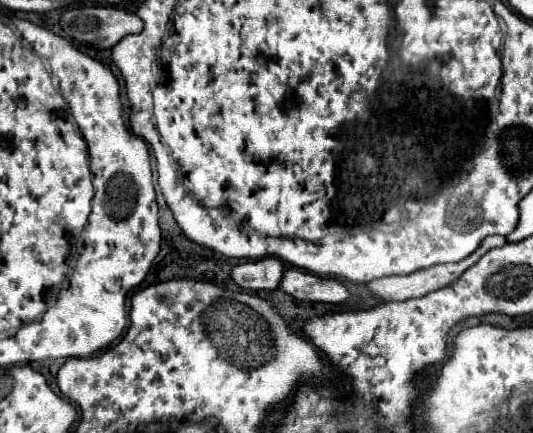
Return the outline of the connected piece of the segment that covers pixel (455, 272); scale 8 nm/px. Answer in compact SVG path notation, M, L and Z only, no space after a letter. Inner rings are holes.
M492 235L492 237L486 237L480 247L470 253L464 261L458 261L458 263L448 263L448 265L432 265L428 269L420 269L412 275L392 275L392 277L382 277L382 279L376 279L376 281L370 281L366 287L372 295L376 295L380 301L408 301L408 299L416 299L416 297L424 297L426 293L434 291L434 289L440 289L452 281L456 281L468 267L472 267L486 251L494 249L494 247L502 247L506 243L506 237L498 237L498 235Z

